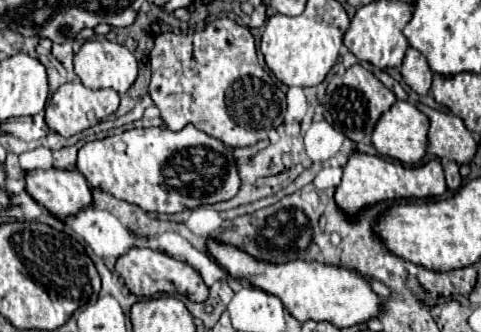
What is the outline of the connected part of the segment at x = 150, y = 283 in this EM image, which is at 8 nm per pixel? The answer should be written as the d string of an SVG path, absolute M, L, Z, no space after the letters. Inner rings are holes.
M133 247L125 255L121 255L117 259L115 271L123 277L127 289L137 297L153 297L157 293L169 293L169 295L179 293L179 295L189 297L189 301L203 303L209 295L209 287L203 283L201 275L193 267L189 267L187 263L177 261L161 251L153 251L149 247Z

